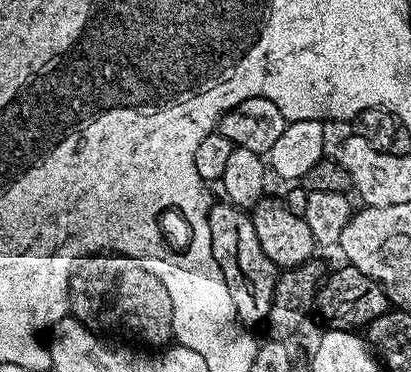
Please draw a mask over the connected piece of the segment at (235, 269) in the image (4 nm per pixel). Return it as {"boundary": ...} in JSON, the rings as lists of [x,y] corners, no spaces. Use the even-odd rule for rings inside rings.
{"boundary":[[[229,202],[211,203],[208,214],[208,230],[212,230],[212,254],[228,282],[228,294],[236,306],[239,321],[246,326],[258,324],[270,314],[270,304],[274,300],[274,287],[278,281],[279,269],[260,250],[260,238],[252,226],[249,215],[243,209],[235,208]]]}

